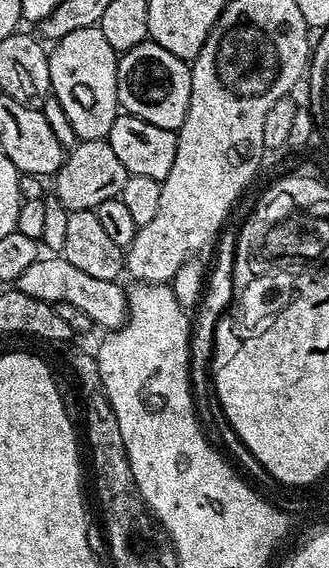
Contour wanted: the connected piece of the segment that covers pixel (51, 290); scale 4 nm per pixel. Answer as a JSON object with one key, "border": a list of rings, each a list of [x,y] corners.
{"border":[[[39,257],[32,265],[28,265],[28,269],[24,269],[24,273],[20,273],[16,287],[17,290],[28,293],[28,297],[36,297],[51,305],[60,303],[76,305],[76,309],[88,313],[90,322],[95,328],[117,329],[125,325],[128,314],[127,288],[121,287],[120,284],[121,282],[113,279],[100,281],[100,277],[92,277],[76,269],[76,265],[72,265],[72,261],[68,261],[65,257]]]}

